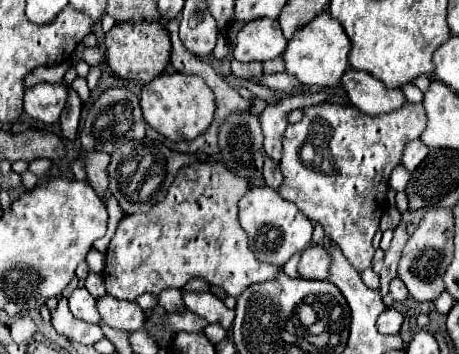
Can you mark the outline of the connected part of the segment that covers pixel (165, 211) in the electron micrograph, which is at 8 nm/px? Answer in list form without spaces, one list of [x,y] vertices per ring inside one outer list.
[[[194,162],[178,172],[164,200],[142,214],[126,214],[106,250],[106,266],[102,272],[108,294],[116,298],[136,300],[144,292],[160,294],[164,288],[184,288],[192,276],[200,276],[212,286],[224,288],[230,296],[240,296],[248,286],[274,278],[276,266],[258,262],[248,248],[248,238],[238,224],[238,202],[248,190],[248,180],[228,170],[222,162]]]

